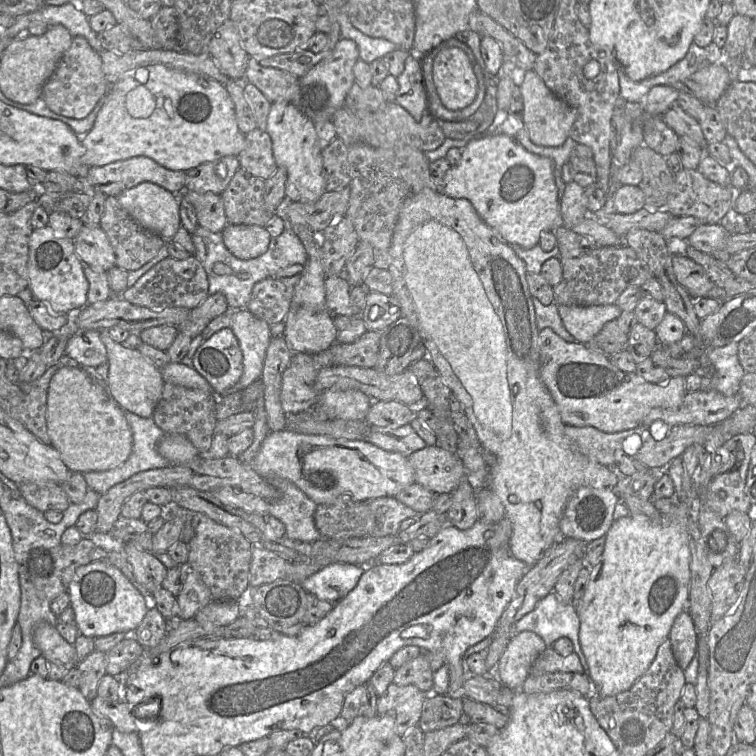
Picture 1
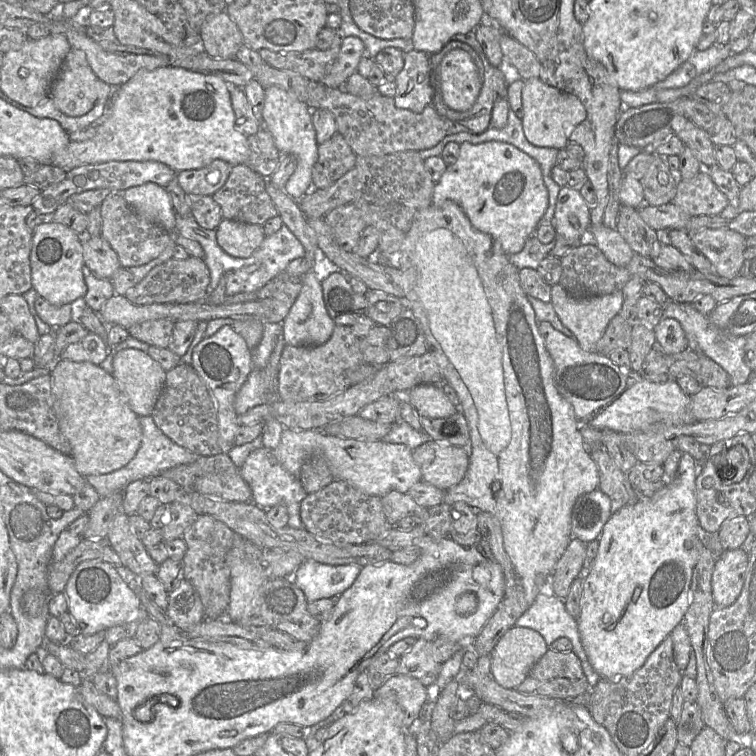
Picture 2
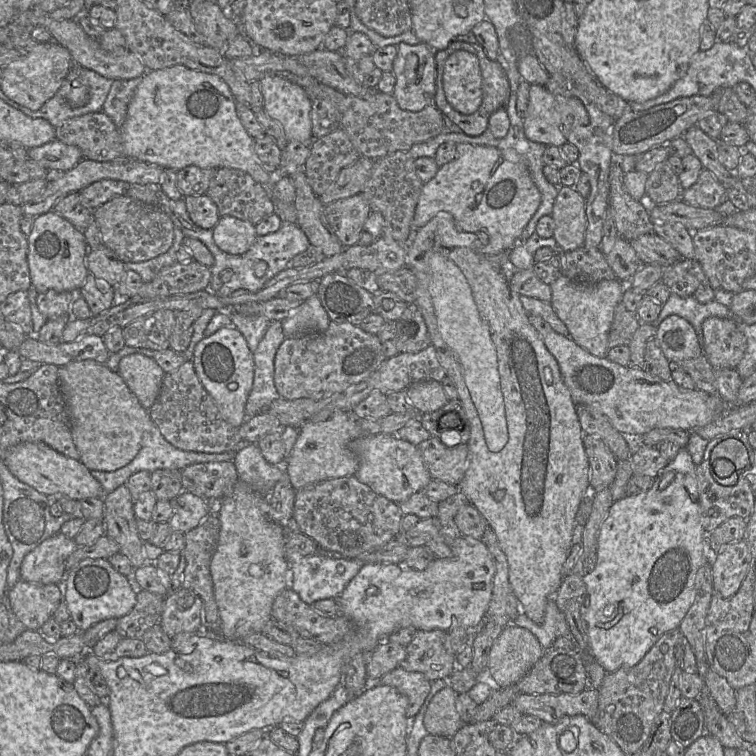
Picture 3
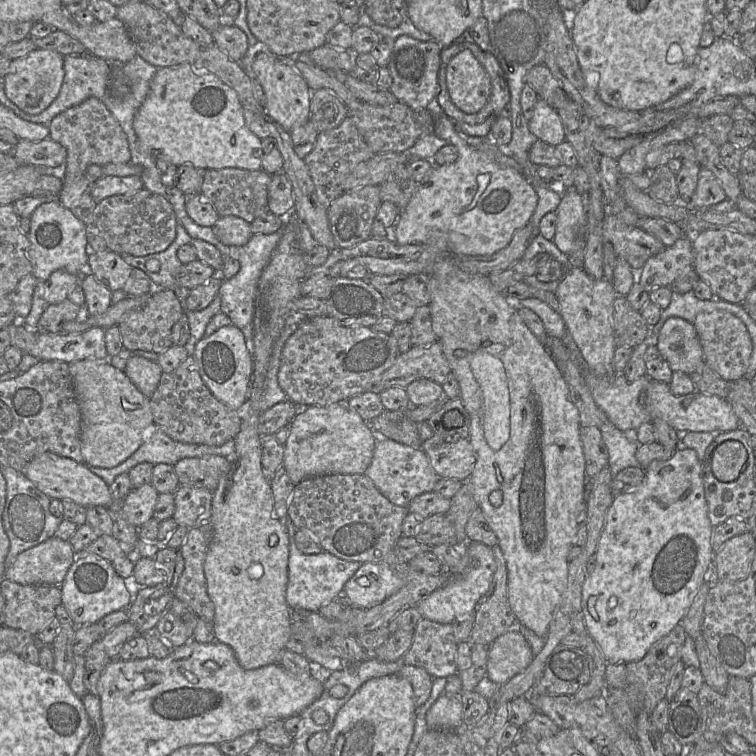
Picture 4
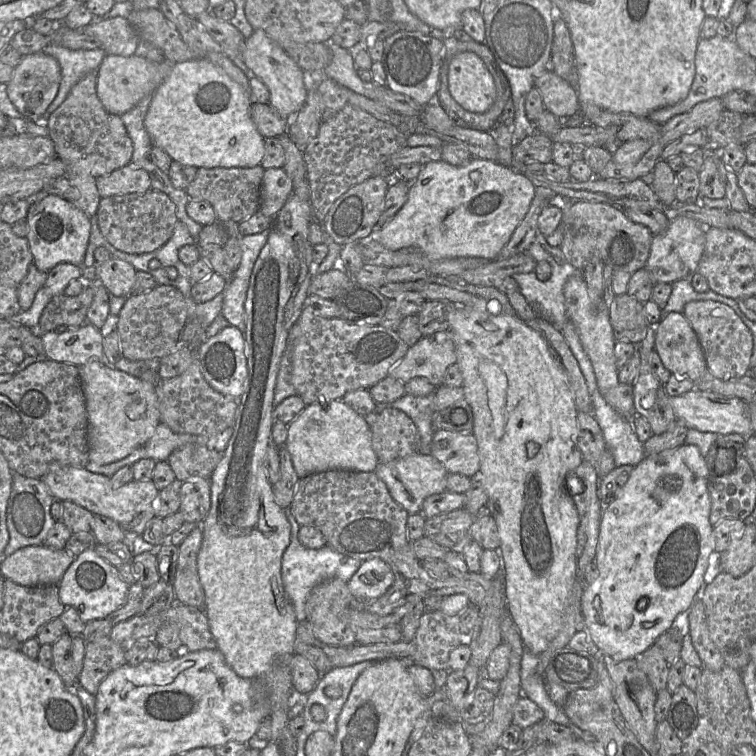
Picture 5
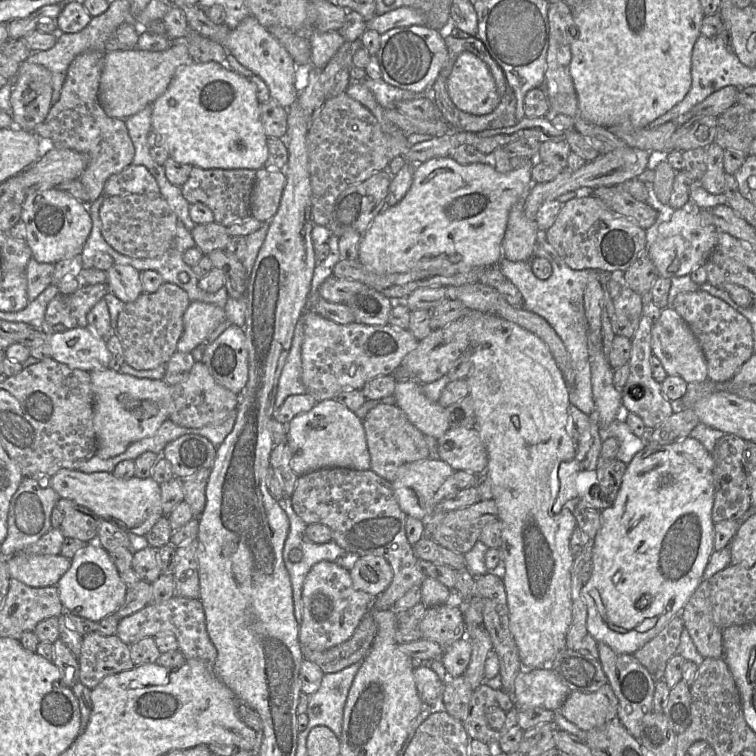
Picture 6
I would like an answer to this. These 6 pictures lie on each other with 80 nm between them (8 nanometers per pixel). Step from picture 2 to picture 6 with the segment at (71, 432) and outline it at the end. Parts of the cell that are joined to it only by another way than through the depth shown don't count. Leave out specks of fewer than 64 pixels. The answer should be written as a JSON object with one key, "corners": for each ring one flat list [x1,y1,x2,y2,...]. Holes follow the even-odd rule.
{"corners":[[109,367,91,371,90,374,94,395,96,455,99,458,109,459,122,454,132,443,153,435,169,418,173,403,172,387,163,380,137,378]]}

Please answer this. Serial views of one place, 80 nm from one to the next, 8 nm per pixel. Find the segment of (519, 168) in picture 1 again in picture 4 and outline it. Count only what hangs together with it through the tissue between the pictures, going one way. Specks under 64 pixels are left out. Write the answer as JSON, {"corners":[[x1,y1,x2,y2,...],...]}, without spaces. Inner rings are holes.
{"corners":[[436,105,434,135,454,145,459,157,451,164,434,165,400,213,391,234,385,238,400,245,423,244,431,231,441,230,449,235,449,249,453,255,490,256,505,248,514,233,532,217,538,202,536,191,518,171,498,165,485,153,469,146,458,136,454,121]]}

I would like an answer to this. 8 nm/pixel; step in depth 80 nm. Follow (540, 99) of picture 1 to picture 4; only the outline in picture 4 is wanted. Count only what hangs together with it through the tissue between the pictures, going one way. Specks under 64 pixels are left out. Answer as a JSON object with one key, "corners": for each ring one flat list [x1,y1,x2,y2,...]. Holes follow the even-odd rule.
{"corners":[[538,98,532,118,528,121,530,132,539,140,557,146,565,141,564,128,556,110]]}

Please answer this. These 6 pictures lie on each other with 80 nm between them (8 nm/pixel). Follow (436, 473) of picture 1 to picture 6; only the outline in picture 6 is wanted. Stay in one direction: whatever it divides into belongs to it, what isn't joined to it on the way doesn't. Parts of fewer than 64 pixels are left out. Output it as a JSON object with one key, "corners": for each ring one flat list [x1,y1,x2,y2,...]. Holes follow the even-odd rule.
{"corners":[[476,427,449,428,437,442,439,458,454,471,485,473,488,455]]}

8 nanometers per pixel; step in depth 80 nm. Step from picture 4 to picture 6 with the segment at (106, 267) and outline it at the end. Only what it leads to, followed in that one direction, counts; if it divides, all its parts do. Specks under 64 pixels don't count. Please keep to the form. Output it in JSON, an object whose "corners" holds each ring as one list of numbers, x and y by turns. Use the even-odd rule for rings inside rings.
{"corners":[[114,263,106,272,110,292,124,303,133,302,144,293,140,272,134,267]]}

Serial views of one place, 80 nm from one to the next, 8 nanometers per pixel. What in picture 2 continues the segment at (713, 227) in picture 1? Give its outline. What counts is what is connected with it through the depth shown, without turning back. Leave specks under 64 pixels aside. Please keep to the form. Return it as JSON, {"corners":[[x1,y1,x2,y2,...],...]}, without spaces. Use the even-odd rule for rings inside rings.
{"corners":[[704,228,691,233,690,237,711,262,716,275,727,279,739,275,747,249,746,236,726,228]]}

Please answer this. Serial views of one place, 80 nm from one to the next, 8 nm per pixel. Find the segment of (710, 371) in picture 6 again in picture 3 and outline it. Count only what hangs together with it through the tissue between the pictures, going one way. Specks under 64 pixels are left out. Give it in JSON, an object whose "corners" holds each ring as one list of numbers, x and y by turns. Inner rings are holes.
{"corners":[[709,317,702,324,702,354,714,370,735,369,747,341,733,317]]}

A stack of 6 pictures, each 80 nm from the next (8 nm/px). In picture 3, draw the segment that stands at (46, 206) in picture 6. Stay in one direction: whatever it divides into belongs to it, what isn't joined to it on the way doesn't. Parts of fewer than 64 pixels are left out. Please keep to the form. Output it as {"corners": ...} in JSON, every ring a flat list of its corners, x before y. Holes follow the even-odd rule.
{"corners":[[53,210,37,216,28,236,27,261,32,285,39,293,48,290,57,292,80,290,88,273,87,253,88,244,83,231,75,228]]}

